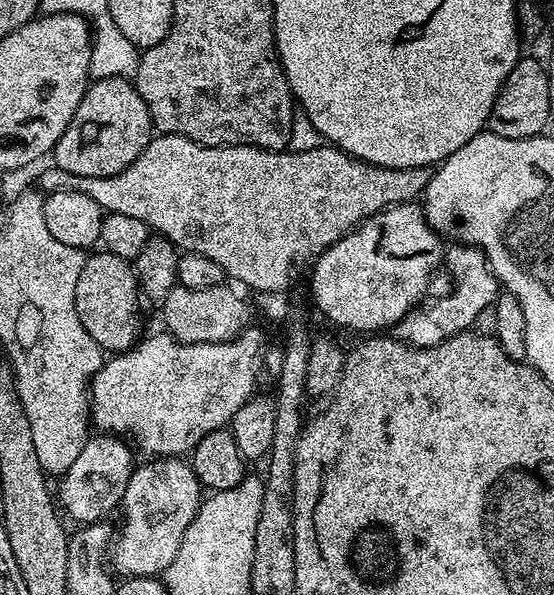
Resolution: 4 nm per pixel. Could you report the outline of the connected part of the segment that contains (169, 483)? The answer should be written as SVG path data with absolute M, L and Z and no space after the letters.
M167 457L146 461L149 461L146 465L138 464L134 468L119 506L119 513L125 516L125 522L121 529L119 525L119 532L111 549L111 565L118 574L121 572L122 578L157 577L164 574L165 568L175 559L175 551L179 551L179 543L183 543L183 535L187 527L191 527L203 500L203 486L188 460Z

